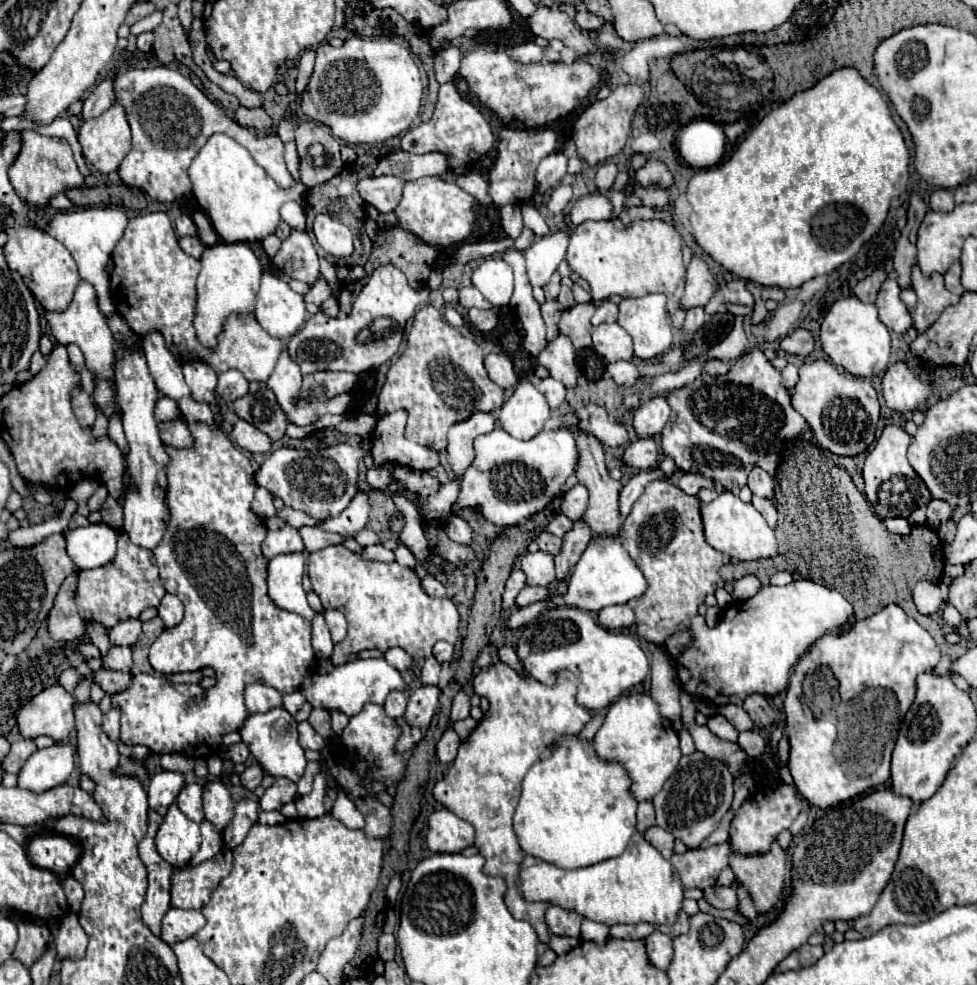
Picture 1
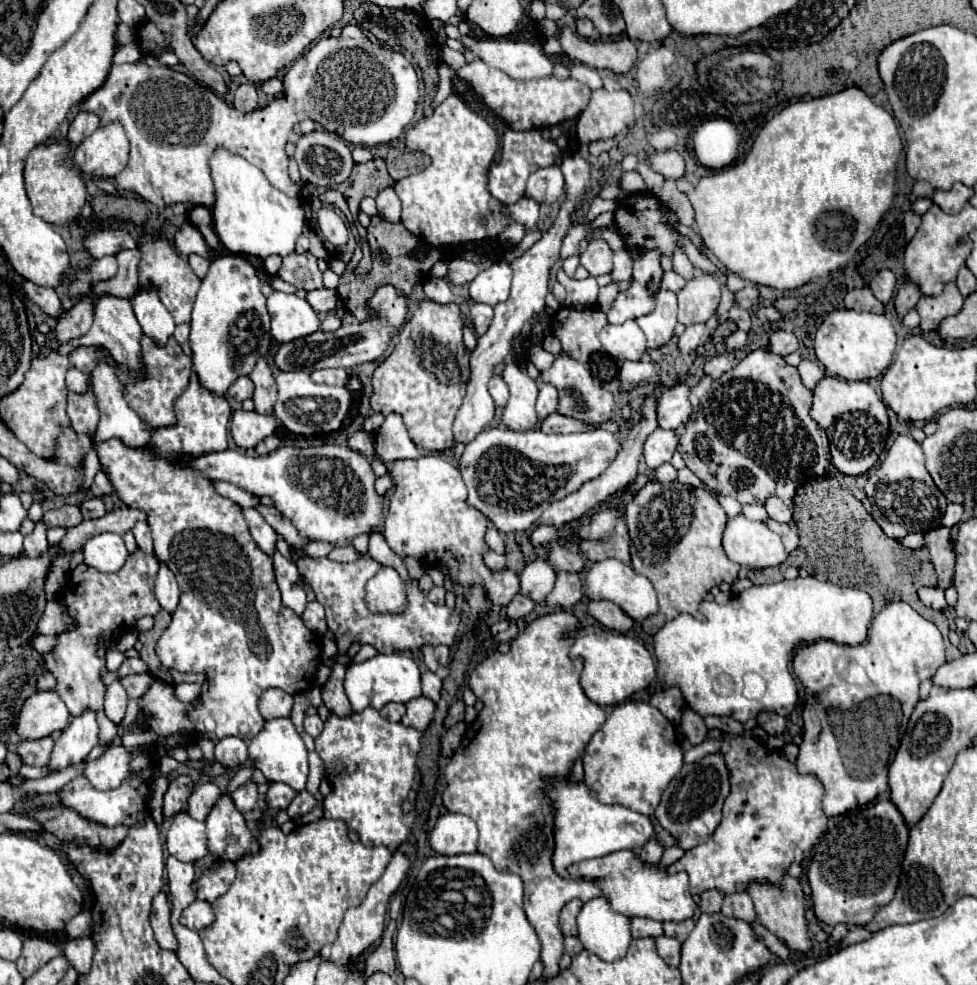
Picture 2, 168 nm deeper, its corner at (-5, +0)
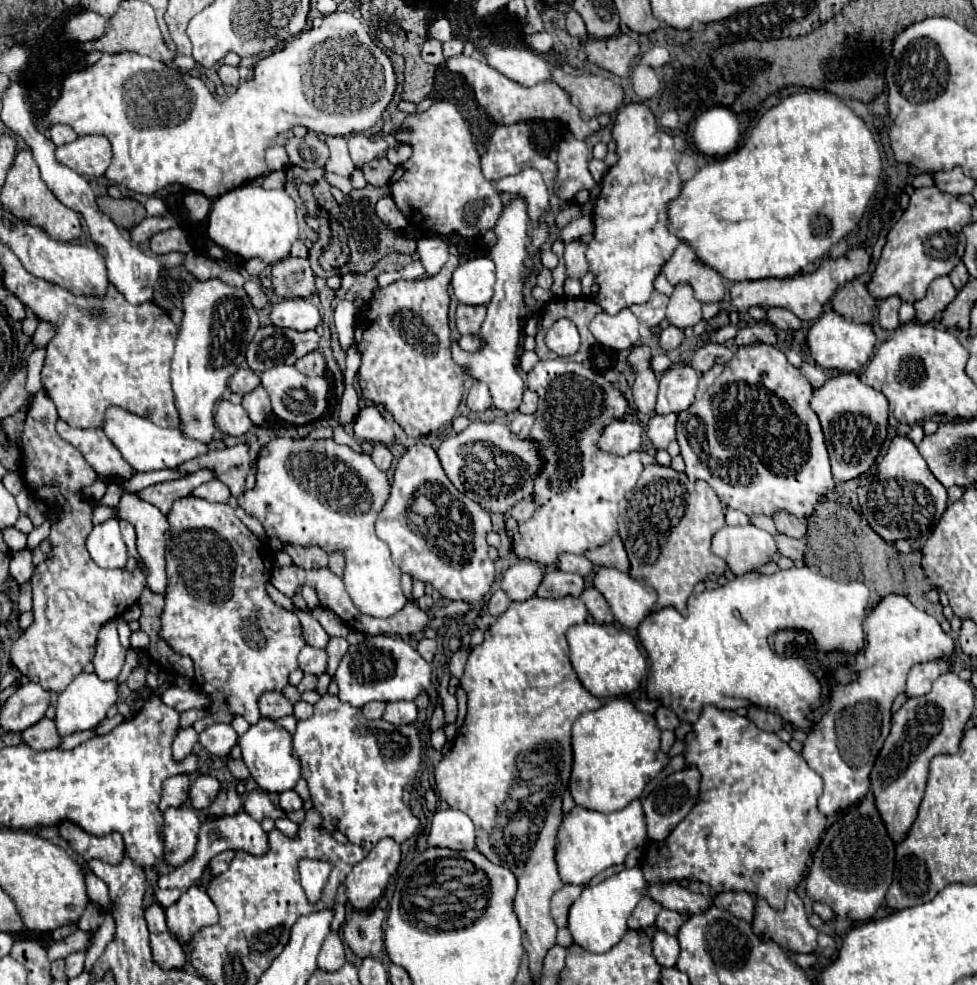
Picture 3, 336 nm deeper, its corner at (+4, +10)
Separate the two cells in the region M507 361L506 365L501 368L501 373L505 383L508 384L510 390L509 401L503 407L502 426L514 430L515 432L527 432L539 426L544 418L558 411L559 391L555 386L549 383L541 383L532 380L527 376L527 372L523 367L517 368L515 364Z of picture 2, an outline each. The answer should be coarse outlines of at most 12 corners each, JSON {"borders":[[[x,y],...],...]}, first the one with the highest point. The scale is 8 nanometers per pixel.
{"borders":[[[511,361],[500,370],[510,390],[502,426],[527,432],[540,422],[539,382]],[[539,384],[536,409],[540,422],[558,411],[559,391]]]}

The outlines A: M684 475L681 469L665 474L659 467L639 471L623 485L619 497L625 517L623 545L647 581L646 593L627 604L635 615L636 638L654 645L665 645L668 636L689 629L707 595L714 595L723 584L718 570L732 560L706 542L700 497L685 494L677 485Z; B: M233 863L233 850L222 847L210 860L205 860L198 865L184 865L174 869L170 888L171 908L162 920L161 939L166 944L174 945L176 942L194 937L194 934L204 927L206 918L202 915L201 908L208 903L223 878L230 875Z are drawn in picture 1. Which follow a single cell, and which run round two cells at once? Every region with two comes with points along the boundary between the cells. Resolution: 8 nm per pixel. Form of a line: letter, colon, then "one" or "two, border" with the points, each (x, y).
A: two, border (676, 485), (665, 480), (652, 480), (633, 502), (625, 517)
B: two, border (171, 907), (186, 908), (200, 909)

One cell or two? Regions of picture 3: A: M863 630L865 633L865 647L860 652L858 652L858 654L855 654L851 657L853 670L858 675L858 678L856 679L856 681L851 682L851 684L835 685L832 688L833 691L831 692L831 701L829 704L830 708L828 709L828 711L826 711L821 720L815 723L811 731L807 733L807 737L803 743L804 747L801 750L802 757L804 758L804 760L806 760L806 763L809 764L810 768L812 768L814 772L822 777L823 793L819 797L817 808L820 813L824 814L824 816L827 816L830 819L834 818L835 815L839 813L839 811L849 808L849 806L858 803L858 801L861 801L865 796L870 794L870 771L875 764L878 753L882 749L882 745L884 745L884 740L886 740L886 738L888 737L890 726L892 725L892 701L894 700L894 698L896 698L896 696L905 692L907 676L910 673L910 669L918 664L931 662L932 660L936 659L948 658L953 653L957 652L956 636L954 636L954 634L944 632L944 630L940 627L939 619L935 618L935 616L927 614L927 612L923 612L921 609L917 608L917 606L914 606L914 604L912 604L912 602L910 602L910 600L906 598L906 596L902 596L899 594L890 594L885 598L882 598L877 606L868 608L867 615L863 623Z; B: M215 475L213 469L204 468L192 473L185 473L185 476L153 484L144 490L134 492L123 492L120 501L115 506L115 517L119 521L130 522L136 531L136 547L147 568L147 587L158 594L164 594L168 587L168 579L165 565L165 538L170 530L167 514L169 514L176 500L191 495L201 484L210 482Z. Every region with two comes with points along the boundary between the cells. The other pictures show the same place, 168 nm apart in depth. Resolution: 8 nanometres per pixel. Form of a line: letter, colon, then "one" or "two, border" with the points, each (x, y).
A: one
B: two, border (137, 492), (142, 498), (166, 514)

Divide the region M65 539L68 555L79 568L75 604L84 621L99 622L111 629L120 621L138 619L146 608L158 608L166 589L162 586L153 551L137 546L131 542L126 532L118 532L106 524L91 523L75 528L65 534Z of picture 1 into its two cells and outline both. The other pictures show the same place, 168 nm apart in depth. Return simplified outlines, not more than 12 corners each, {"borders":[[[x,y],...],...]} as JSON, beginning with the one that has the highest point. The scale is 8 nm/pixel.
{"borders":[[[90,524],[65,534],[79,570],[110,564],[118,531]],[[118,532],[114,560],[79,570],[75,604],[107,629],[158,608],[153,551]]]}

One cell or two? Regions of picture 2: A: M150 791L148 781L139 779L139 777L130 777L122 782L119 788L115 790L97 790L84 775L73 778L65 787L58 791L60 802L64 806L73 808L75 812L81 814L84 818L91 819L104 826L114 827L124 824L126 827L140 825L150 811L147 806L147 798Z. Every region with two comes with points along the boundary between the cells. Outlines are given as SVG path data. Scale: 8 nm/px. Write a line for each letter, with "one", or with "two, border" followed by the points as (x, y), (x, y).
A: one

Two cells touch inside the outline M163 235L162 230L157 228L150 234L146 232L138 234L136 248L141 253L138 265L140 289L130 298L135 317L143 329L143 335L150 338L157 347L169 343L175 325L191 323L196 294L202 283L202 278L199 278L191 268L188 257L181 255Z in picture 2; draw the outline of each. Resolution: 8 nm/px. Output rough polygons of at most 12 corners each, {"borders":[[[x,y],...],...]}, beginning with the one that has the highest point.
{"borders":[[[155,229],[138,234],[139,287],[191,323],[199,278]],[[140,287],[130,301],[143,335],[157,347],[176,323],[155,288]]]}

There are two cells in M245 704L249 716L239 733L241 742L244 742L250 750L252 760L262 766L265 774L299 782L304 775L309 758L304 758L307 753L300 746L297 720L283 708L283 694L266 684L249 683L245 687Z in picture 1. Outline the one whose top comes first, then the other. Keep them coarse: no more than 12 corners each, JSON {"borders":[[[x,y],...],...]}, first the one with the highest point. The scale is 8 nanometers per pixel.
{"borders":[[[249,683],[245,704],[249,713],[283,707],[283,694],[266,684]],[[285,708],[249,713],[239,733],[274,778],[300,781],[309,758]]]}

